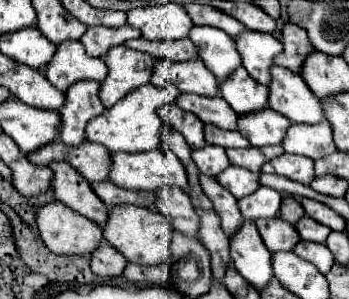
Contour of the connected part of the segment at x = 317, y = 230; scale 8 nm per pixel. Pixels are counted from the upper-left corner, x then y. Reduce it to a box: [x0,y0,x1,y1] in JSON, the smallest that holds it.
[295,215,331,243]

